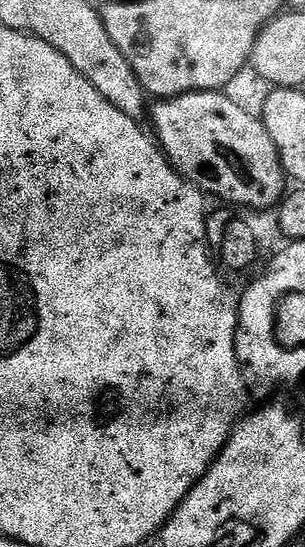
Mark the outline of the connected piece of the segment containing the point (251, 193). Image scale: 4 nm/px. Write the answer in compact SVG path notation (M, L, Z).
M224 91L185 92L154 104L151 116L153 112L155 139L186 180L195 181L210 197L218 196L218 201L238 204L244 210L273 210L280 205L287 192L287 175L261 118L236 104Z

